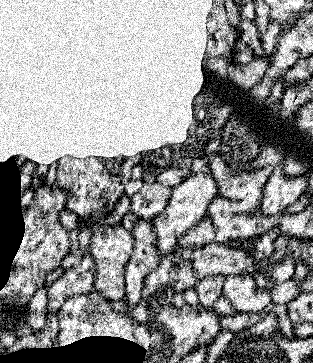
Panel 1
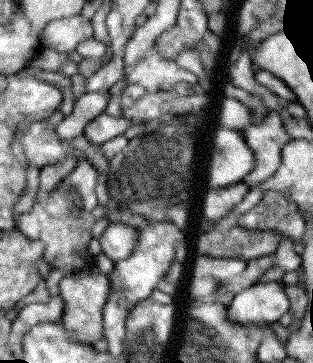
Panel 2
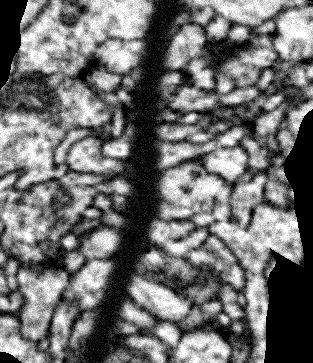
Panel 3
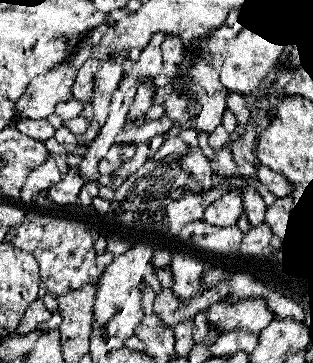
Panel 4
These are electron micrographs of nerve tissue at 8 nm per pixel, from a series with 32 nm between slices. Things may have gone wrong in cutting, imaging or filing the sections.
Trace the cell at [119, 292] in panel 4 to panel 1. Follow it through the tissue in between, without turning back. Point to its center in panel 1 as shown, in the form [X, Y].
[186, 206]

